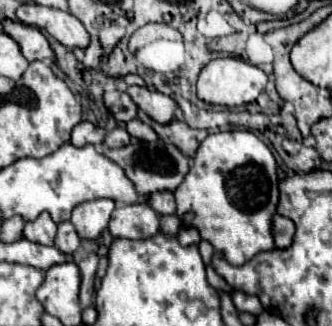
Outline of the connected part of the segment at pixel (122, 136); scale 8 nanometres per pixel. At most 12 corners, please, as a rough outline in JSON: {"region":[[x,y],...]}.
{"region":[[125,128],[107,132],[103,146],[121,148],[129,144]]}

